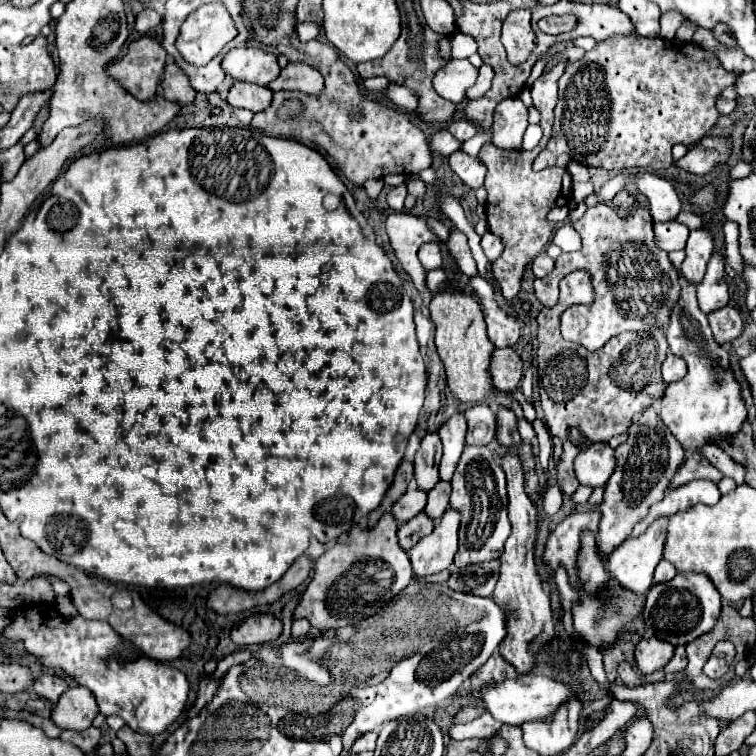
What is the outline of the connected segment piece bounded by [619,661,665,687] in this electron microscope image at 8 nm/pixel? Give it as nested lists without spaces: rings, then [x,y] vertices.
[[[619,663],[619,677],[623,679],[623,683],[627,687],[637,687],[637,685],[643,685],[643,683],[655,683],[655,681],[663,681],[665,675],[663,671],[655,671],[651,675],[639,675],[629,663]]]

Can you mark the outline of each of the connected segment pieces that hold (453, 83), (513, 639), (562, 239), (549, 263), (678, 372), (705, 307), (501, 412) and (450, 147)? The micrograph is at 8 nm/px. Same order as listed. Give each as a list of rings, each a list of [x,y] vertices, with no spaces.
[[[453,59],[435,75],[433,87],[441,97],[461,103],[465,99],[465,91],[475,83],[475,79],[477,67],[473,67],[467,59]]]
[[[509,451],[501,459],[503,471],[507,475],[507,491],[509,491],[509,519],[511,519],[511,535],[505,541],[505,551],[501,555],[501,575],[495,587],[495,601],[505,609],[507,613],[507,637],[501,643],[501,655],[521,673],[529,673],[535,667],[535,657],[531,653],[531,643],[545,631],[547,627],[547,645],[553,639],[553,613],[549,607],[549,593],[543,591],[541,577],[535,569],[533,559],[533,543],[537,537],[537,509],[527,497],[523,489],[523,473],[521,473],[521,461],[517,459],[515,451]]]
[[[565,223],[565,225],[561,225],[561,227],[555,231],[553,243],[559,245],[559,247],[561,247],[563,251],[567,251],[567,253],[581,249],[581,237],[579,237],[579,233],[573,229],[571,223]]]
[[[545,251],[539,253],[533,261],[533,273],[535,277],[545,277],[549,271],[553,271],[553,265],[555,265],[555,259],[549,257]]]
[[[667,355],[667,359],[663,361],[663,381],[665,383],[673,383],[673,381],[679,381],[681,377],[685,377],[687,373],[687,365],[681,357],[677,355]]]
[[[717,249],[709,259],[705,277],[697,283],[697,299],[703,313],[717,311],[729,303],[729,289],[725,283],[725,255]]]
[[[497,409],[497,419],[499,419],[497,441],[505,443],[507,447],[517,447],[521,443],[521,437],[519,437],[519,431],[517,431],[515,413],[509,411],[509,409]]]
[[[439,129],[439,131],[435,131],[433,137],[431,137],[431,151],[433,151],[435,155],[449,157],[451,153],[459,151],[461,145],[463,145],[463,143],[461,143],[459,139],[455,139],[447,129]]]

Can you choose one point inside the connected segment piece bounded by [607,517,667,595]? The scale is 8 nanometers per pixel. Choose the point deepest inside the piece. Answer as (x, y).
(633, 562)

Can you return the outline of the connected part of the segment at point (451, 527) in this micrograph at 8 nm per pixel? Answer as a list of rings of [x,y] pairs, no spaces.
[[[447,509],[445,515],[435,523],[433,533],[423,537],[411,551],[409,559],[413,573],[417,577],[427,577],[451,567],[457,553],[457,531],[459,531],[459,511]]]

